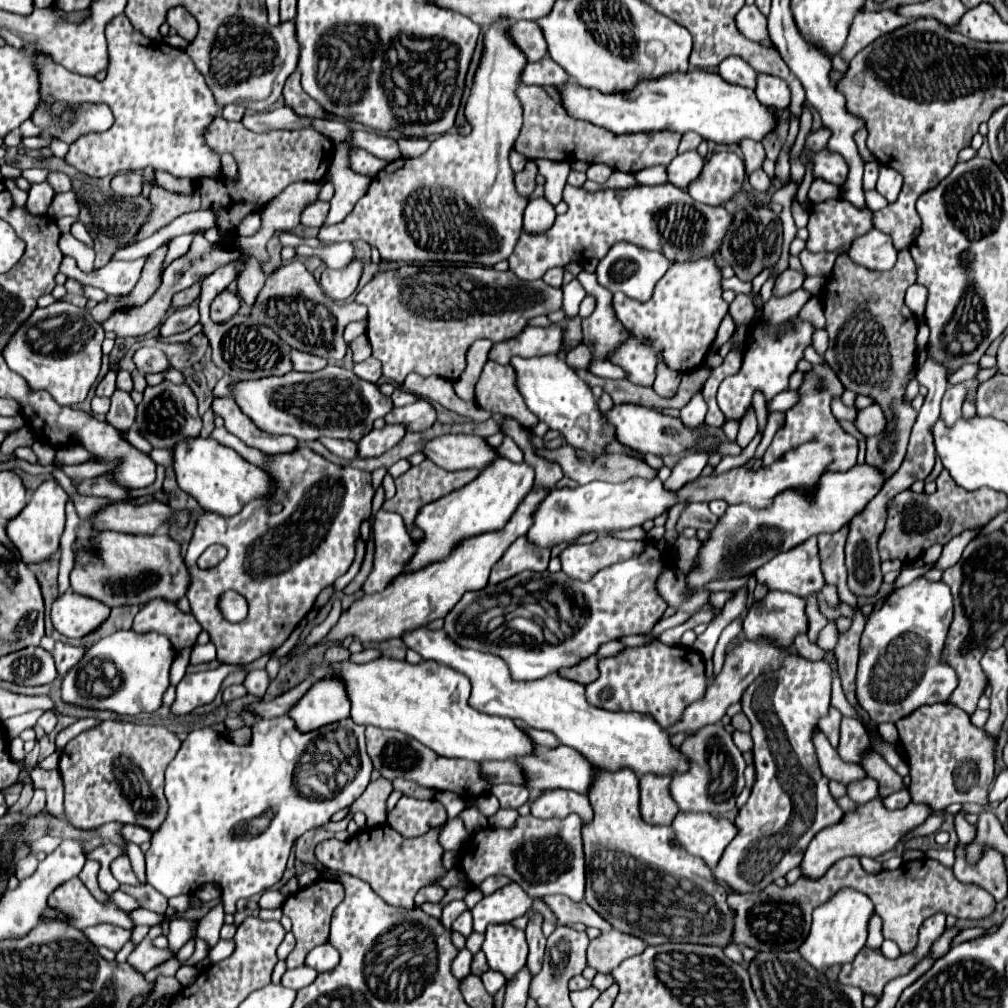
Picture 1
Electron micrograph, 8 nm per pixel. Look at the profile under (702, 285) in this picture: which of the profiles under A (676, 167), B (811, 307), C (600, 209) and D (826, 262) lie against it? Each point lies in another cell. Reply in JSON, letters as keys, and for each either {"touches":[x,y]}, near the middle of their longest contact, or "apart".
{"A":"apart","B":"apart","C":{"touches":[693,259]},"D":"apart"}

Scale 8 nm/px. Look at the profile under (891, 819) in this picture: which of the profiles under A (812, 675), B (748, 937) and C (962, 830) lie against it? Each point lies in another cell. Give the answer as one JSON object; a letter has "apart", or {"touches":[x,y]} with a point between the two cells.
{"A":{"touches":[817,834]},"B":{"touches":[830,867]},"C":"apart"}

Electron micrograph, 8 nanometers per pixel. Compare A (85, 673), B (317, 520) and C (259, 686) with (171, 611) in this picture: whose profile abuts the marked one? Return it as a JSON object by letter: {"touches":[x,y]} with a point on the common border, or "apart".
{"A":{"touches":[157,633]},"B":{"touches":[197,620]},"C":"apart"}

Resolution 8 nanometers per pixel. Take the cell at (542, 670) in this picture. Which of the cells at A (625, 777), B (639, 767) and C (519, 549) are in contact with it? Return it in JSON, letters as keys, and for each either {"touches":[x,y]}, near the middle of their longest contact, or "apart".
{"A":"apart","B":{"touches":[495,655]},"C":{"touches":[517,574]}}

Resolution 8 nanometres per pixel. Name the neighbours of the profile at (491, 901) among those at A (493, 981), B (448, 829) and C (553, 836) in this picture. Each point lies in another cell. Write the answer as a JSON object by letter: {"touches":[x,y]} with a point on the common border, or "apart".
{"A":"apart","B":"apart","C":{"touches":[522,889]}}

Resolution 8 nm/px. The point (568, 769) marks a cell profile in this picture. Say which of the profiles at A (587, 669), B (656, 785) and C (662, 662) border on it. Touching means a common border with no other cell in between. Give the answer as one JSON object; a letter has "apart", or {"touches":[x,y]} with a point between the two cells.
{"A":"apart","B":"apart","C":"apart"}

